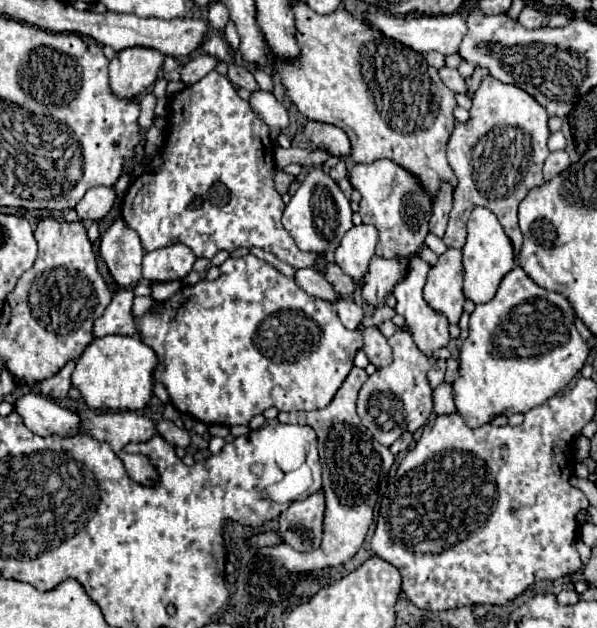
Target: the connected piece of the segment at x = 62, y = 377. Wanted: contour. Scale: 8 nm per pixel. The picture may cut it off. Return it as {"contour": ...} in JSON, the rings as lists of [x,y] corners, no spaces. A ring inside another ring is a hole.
{"contour":[[[67,362],[55,376],[43,380],[39,384],[41,394],[47,398],[65,398],[71,388],[71,372],[75,368],[75,362]]]}

